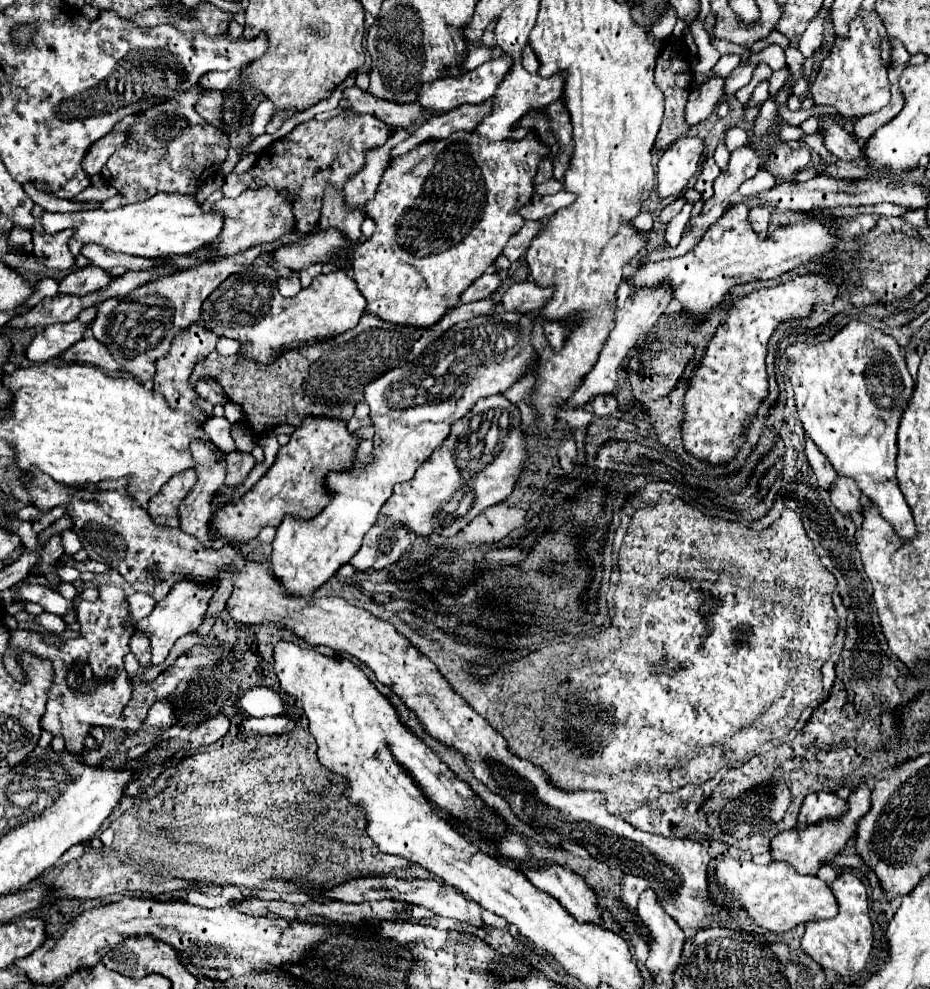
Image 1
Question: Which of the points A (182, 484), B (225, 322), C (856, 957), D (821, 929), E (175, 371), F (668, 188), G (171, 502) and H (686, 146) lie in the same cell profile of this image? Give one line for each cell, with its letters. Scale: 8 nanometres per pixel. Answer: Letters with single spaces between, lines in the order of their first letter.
A G
B
C D
E
F H

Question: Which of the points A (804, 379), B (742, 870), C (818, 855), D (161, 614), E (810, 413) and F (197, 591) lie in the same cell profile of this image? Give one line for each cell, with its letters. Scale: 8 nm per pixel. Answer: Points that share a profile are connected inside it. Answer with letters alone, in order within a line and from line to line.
A E
B
C
D F

